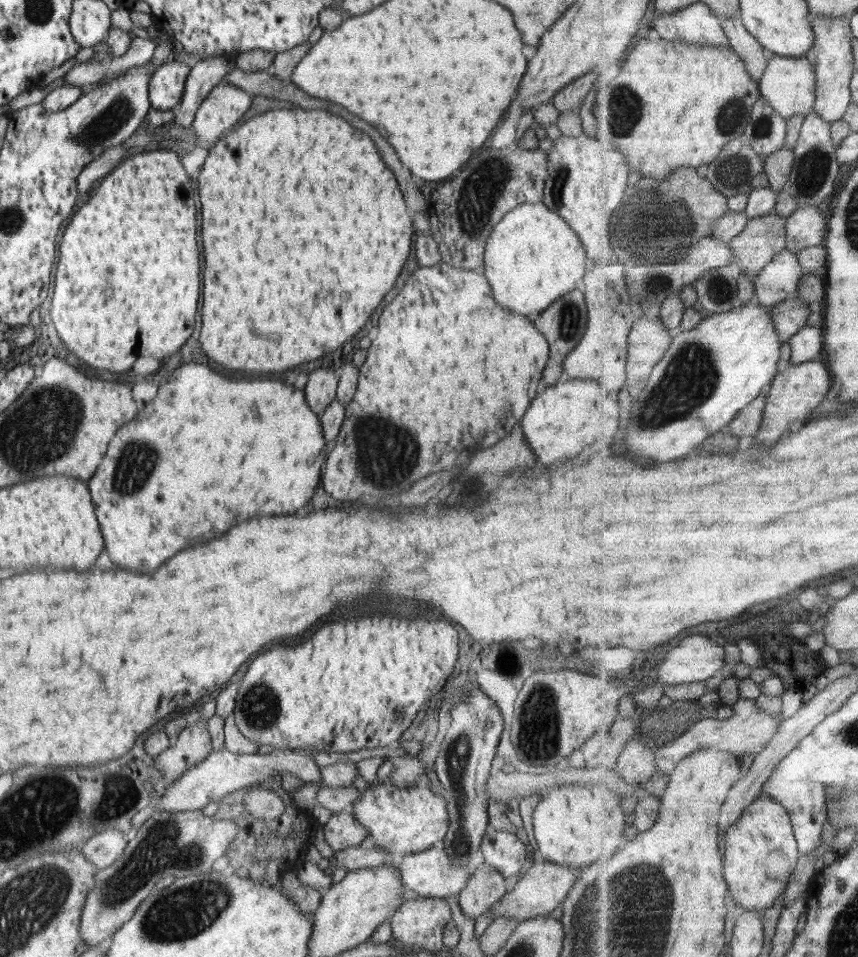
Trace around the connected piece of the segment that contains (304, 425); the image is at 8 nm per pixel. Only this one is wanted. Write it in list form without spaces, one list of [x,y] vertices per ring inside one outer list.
[[[186,364],[186,366],[178,368],[172,374],[172,378],[166,384],[160,386],[156,400],[146,404],[144,412],[136,414],[136,418],[140,418],[140,420],[128,422],[126,426],[122,426],[114,434],[112,446],[108,448],[102,464],[98,466],[98,474],[94,474],[87,481],[91,501],[95,506],[95,516],[104,538],[106,552],[110,554],[114,564],[118,564],[126,570],[132,570],[132,572],[136,572],[136,570],[144,572],[144,570],[150,570],[150,568],[158,568],[162,562],[166,562],[168,558],[172,558],[180,550],[190,548],[198,542],[208,542],[212,538],[218,538],[218,536],[226,534],[240,520],[248,520],[248,518],[254,518],[254,516],[278,516],[278,514],[286,516],[290,512],[296,512],[298,508],[306,506],[308,500],[312,498],[312,494],[314,494],[314,490],[320,482],[320,468],[316,464],[320,464],[328,455],[319,416],[316,416],[308,408],[302,390],[294,390],[292,386],[286,386],[286,384],[280,384],[280,382],[238,382],[238,380],[230,380],[230,378],[220,376],[220,374],[214,374],[214,370],[210,370],[204,364]]]

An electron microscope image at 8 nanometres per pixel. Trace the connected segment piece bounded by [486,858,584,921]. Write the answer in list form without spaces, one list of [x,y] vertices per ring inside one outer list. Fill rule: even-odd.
[[[537,858],[533,865],[519,878],[514,889],[507,892],[486,912],[494,914],[494,919],[507,916],[525,921],[538,915],[558,913],[563,900],[567,898],[572,885],[580,878],[584,869],[571,869],[567,866],[550,863]]]

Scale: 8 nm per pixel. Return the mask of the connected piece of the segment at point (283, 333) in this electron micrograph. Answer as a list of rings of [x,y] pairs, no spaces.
[[[301,105],[276,109],[255,116],[227,132],[209,150],[198,178],[198,196],[202,206],[202,248],[204,248],[204,296],[202,296],[202,334],[200,342],[208,358],[230,370],[246,372],[282,372],[304,362],[312,362],[352,339],[368,322],[370,314],[384,300],[398,280],[402,266],[410,254],[412,220],[406,212],[400,186],[394,174],[382,162],[368,134],[354,130],[346,120],[336,120],[330,112],[307,111]]]

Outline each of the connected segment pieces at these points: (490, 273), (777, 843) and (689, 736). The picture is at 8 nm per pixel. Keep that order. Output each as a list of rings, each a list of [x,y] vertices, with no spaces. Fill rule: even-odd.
[[[520,203],[506,213],[495,225],[485,244],[482,271],[490,283],[496,302],[505,310],[522,316],[539,316],[560,296],[576,289],[589,264],[580,237],[556,212],[544,208],[544,204]]]
[[[764,791],[762,796],[746,809],[742,819],[729,828],[724,837],[724,851],[727,853],[726,878],[732,885],[742,911],[763,912],[789,887],[788,882],[770,878],[766,872],[766,858],[778,850],[786,850],[794,858],[800,858],[802,854],[789,808]]]
[[[740,698],[735,704],[736,714],[732,718],[722,720],[717,718],[707,718],[698,721],[687,732],[676,740],[664,740],[662,747],[655,750],[656,763],[662,770],[667,770],[668,775],[672,772],[672,762],[668,764],[670,756],[674,762],[680,762],[687,756],[696,754],[703,748],[717,748],[720,750],[735,752],[737,755],[744,756],[749,753],[755,756],[766,750],[775,736],[780,732],[781,724],[785,721],[784,714],[774,714],[769,709],[762,708],[762,704],[756,699]]]

